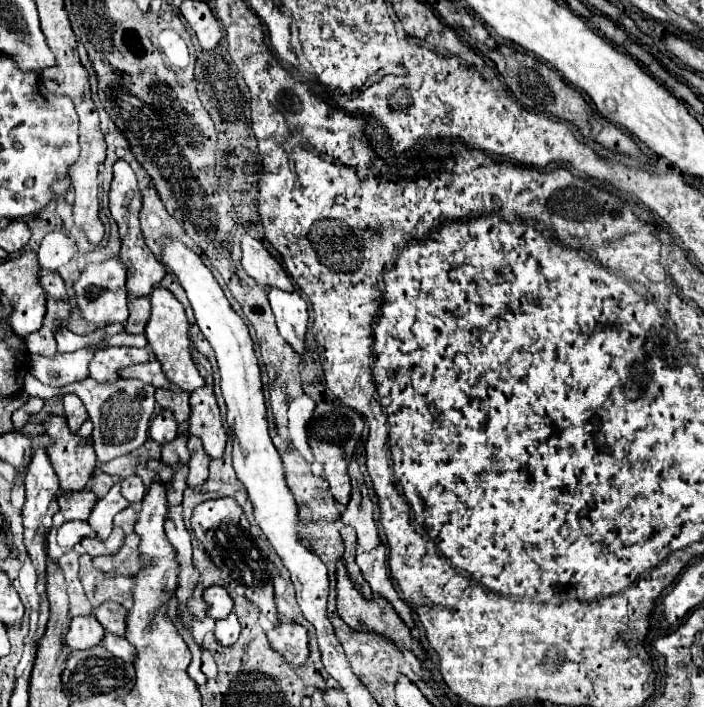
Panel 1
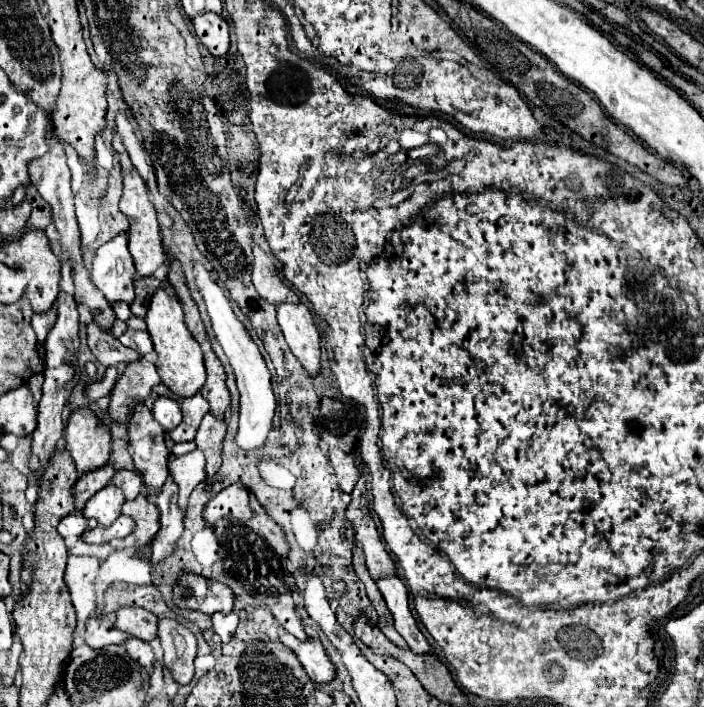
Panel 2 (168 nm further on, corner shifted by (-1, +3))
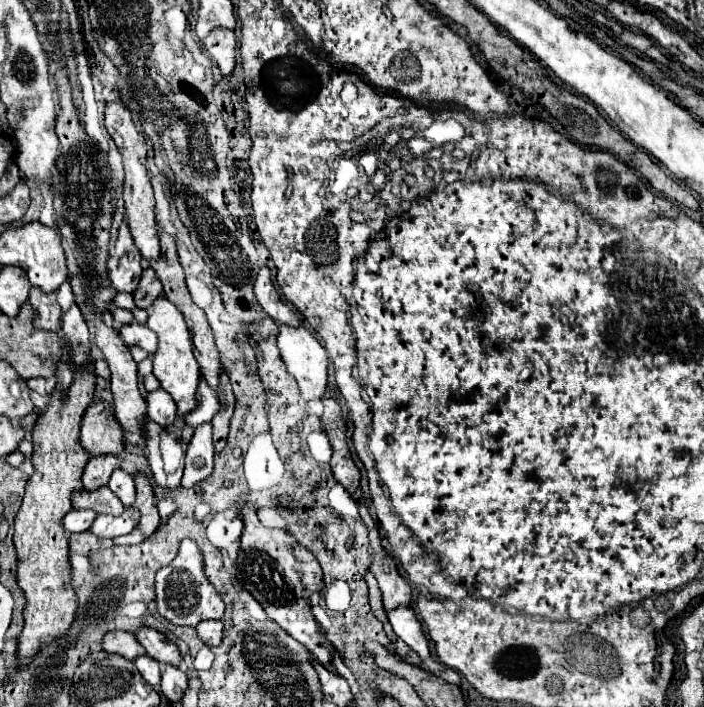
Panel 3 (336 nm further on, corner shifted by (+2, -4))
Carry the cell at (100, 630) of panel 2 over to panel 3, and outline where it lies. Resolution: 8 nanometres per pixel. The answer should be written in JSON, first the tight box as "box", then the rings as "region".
{"box":[101,631,145,661],"region":[[[109,631],[103,637],[101,647],[103,647],[103,651],[119,653],[121,657],[125,657],[129,661],[137,659],[137,655],[145,655],[145,649],[141,647],[141,643],[137,643],[137,637],[127,631]]]}

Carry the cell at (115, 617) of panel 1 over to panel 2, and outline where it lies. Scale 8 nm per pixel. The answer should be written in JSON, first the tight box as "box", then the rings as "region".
{"box":[116,606,158,642],"region":[[[122,606],[116,610],[116,628],[144,642],[150,642],[156,638],[156,622],[158,618],[144,608]]]}

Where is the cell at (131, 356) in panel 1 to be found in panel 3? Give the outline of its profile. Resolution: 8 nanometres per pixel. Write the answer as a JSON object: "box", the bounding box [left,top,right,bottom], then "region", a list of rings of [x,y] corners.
{"box":[121,323,157,353],"region":[[[129,323],[121,327],[121,337],[125,339],[127,345],[139,345],[143,349],[147,349],[149,353],[155,353],[157,349],[157,335],[139,323]]]}

